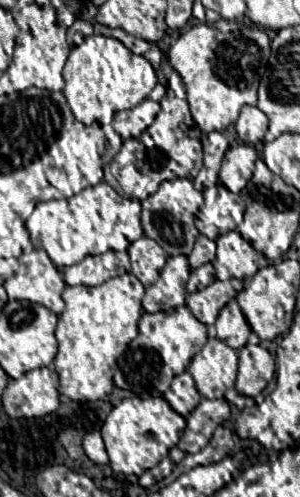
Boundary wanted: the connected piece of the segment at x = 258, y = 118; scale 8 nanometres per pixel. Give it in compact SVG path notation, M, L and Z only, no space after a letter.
M243 106L239 120L235 124L239 138L245 144L255 144L259 140L263 140L265 132L267 132L267 116L257 108L257 106Z

